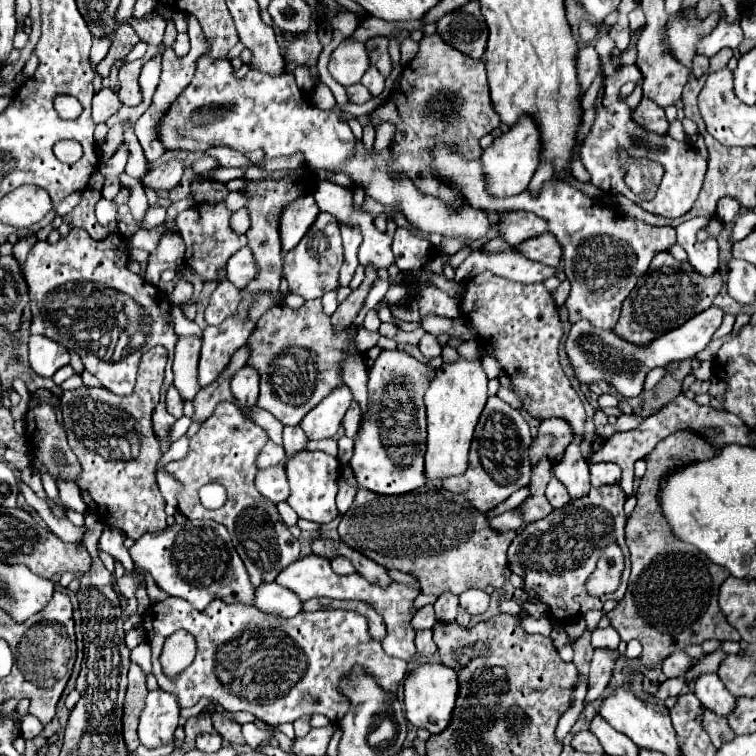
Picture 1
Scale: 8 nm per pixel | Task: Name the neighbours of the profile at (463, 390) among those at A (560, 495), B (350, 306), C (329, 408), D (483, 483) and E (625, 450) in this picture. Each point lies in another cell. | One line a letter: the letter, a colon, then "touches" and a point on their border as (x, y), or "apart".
A: apart
B: apart
C: apart
D: touches (470, 445)
E: apart

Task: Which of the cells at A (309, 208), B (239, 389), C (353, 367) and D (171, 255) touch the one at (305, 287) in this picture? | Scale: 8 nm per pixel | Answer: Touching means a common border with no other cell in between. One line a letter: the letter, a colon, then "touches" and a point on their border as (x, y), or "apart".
A: touches (303, 235)
B: apart
C: apart
D: apart

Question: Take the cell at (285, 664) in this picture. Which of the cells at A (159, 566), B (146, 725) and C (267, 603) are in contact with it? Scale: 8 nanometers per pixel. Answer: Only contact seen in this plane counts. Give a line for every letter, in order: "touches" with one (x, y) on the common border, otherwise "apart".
A: touches (210, 602)
B: touches (173, 694)
C: touches (274, 614)

